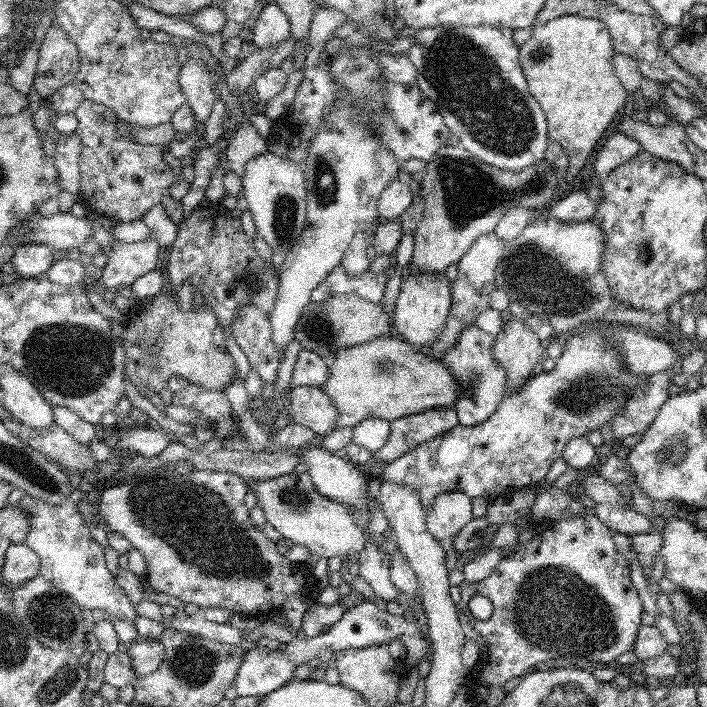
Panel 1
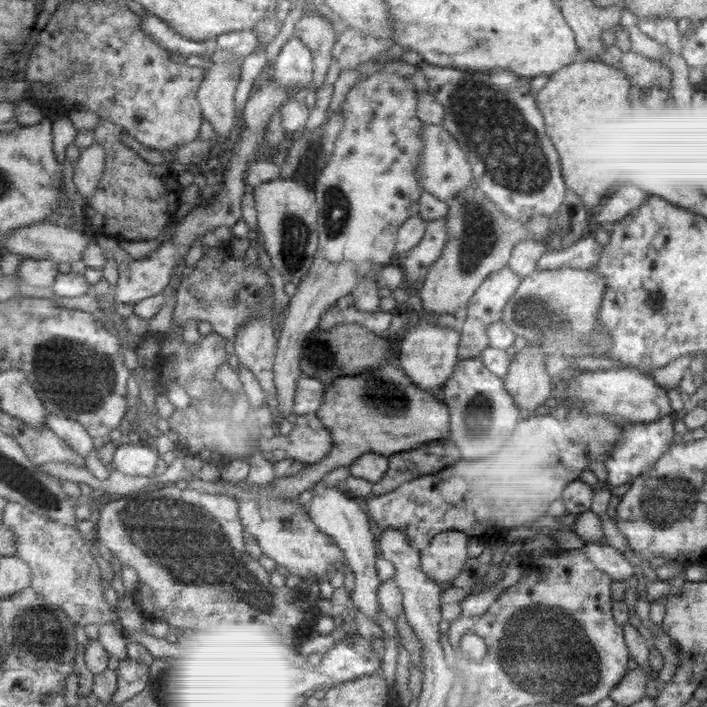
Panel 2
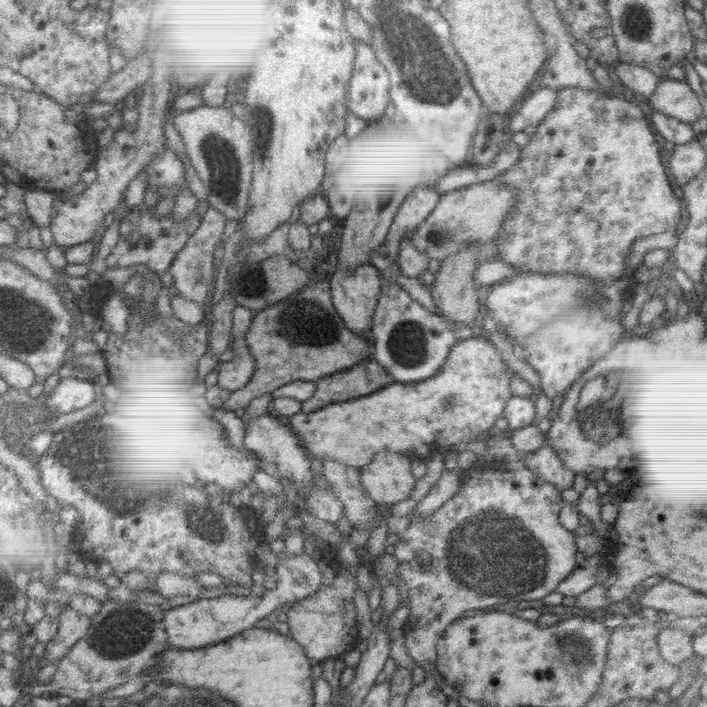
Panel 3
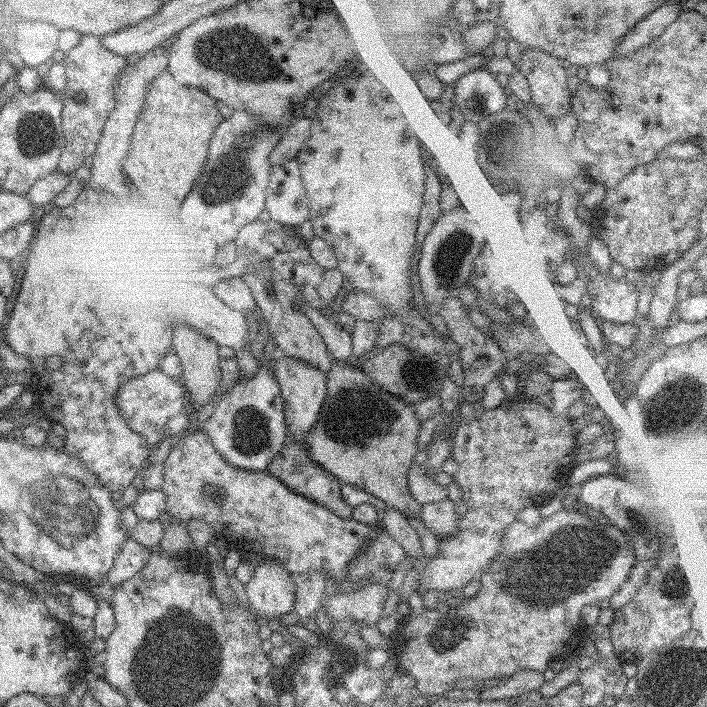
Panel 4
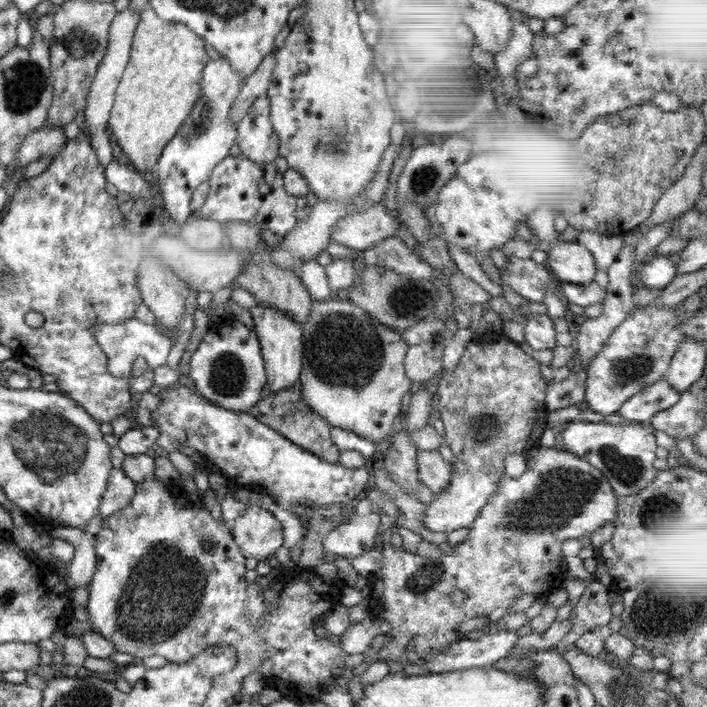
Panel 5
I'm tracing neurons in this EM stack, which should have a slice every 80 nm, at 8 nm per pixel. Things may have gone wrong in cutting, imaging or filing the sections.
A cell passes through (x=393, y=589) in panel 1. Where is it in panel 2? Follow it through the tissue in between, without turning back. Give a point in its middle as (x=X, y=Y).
(x=337, y=514)

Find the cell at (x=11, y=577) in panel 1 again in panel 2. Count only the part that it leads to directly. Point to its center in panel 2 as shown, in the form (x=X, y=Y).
(x=14, y=575)

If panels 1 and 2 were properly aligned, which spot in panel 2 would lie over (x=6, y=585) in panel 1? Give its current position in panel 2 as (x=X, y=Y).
(x=0, y=597)

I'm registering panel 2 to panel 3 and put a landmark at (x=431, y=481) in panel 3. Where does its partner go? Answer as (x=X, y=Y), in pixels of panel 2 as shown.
(x=484, y=563)

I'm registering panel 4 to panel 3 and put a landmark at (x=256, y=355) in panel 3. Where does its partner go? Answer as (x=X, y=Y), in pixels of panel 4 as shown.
(x=399, y=458)

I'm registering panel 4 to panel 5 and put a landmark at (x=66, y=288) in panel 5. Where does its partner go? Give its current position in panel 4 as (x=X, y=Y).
(x=94, y=323)

